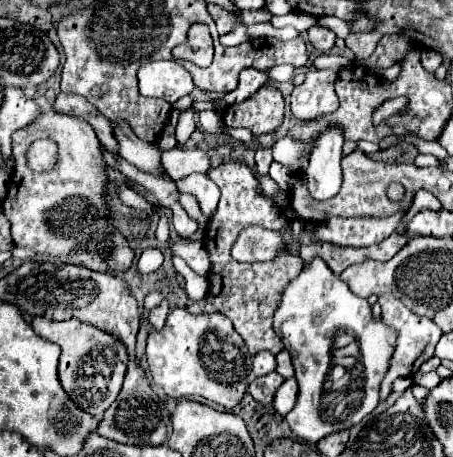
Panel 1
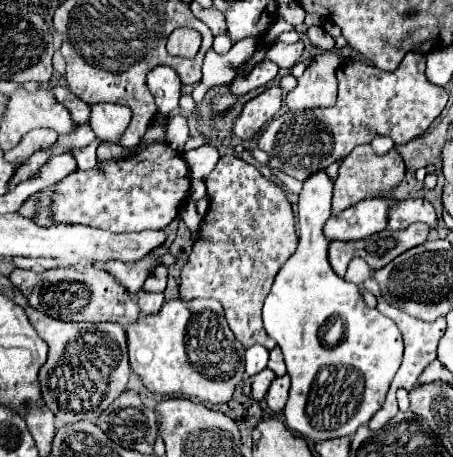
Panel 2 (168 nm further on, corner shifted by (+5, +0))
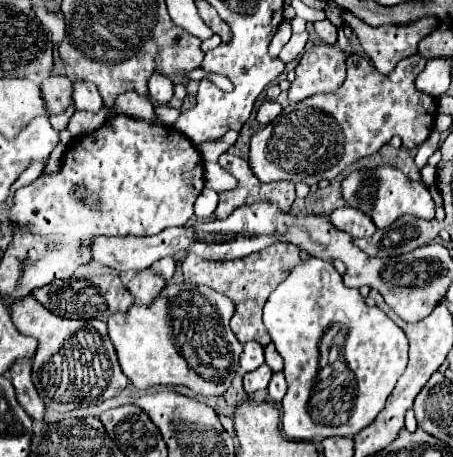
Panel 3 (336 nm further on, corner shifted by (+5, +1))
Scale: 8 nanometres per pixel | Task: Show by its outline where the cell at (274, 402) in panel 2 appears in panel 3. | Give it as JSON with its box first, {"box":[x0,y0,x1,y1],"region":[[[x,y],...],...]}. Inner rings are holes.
{"box":[268,373,286,403],"region":[[[274,373],[272,379],[270,379],[270,385],[268,385],[268,395],[274,403],[280,403],[282,397],[286,395],[286,379],[284,379],[284,373]]]}

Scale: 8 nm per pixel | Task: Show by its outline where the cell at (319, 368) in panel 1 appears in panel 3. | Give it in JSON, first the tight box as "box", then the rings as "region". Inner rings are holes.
{"box":[264,257,408,441],"region":[[[306,257],[270,293],[264,305],[264,325],[284,359],[288,393],[282,399],[282,431],[294,441],[320,441],[326,437],[354,437],[384,409],[392,387],[408,363],[404,331],[378,307],[368,307],[358,289],[348,289],[330,261]]]}

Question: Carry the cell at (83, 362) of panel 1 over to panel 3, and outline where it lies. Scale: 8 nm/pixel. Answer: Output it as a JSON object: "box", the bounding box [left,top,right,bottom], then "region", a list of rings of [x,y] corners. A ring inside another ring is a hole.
{"box":[10,295,128,413],"region":[[[32,295],[14,299],[10,311],[14,325],[24,335],[38,339],[38,351],[32,361],[32,381],[46,407],[64,413],[100,405],[106,399],[120,395],[120,391],[128,385],[128,377],[120,371],[116,349],[108,339],[108,327],[104,321],[72,321],[56,317]],[[66,339],[68,347],[64,347]]]}

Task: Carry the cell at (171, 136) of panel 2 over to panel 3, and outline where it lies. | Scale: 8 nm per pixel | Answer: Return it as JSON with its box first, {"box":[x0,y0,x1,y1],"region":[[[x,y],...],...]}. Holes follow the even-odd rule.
{"box":[156,105,180,125],"region":[[[156,105],[156,115],[158,115],[164,123],[174,125],[174,121],[176,121],[178,115],[180,115],[180,111],[178,111],[178,109],[172,109],[172,107],[166,107],[166,105]]]}

